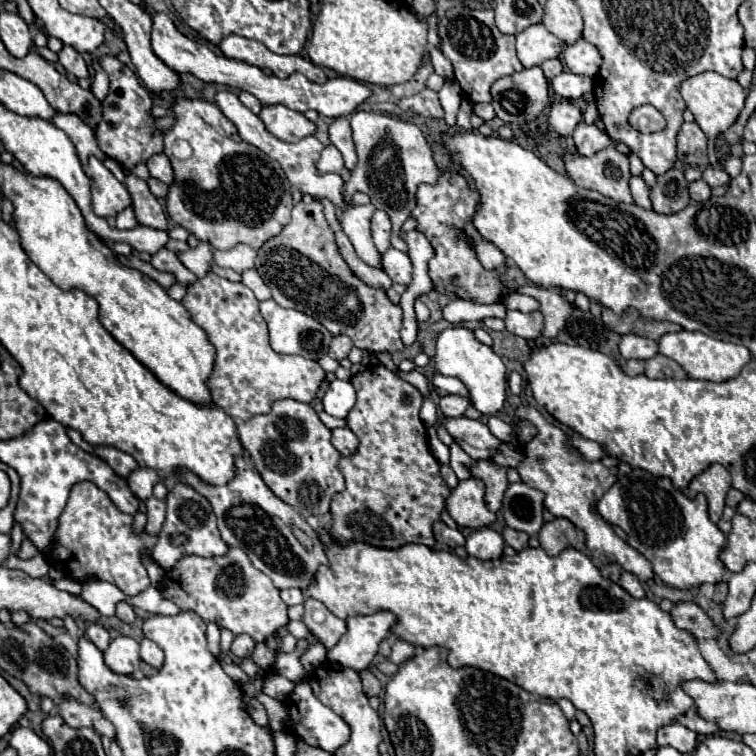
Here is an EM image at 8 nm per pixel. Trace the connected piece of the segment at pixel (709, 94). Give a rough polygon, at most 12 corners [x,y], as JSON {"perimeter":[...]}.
{"perimeter":[[716,71],[680,87],[710,151],[740,115],[746,89]]}

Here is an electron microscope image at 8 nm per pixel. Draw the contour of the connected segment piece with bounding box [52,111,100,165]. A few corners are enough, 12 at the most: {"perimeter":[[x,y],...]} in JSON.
{"perimeter":[[56,111],[82,165],[100,151],[96,133],[78,115]]}

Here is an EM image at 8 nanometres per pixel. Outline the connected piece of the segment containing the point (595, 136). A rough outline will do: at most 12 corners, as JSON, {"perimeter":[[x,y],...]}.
{"perimeter":[[580,121],[572,137],[576,151],[590,157],[610,145],[596,123]]}

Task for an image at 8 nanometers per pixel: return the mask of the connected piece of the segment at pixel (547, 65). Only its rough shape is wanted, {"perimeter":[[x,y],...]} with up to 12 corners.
{"perimeter":[[548,59],[540,67],[548,79],[564,71],[560,59]]}

